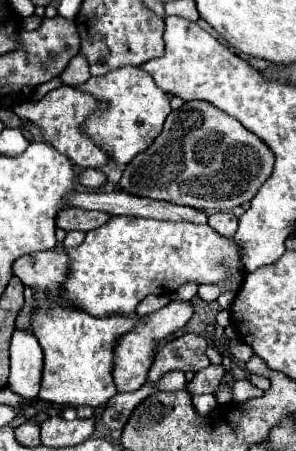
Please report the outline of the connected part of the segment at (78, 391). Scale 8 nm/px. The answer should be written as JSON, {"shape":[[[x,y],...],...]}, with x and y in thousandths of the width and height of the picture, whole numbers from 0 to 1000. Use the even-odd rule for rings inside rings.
{"shape":[[[213,663],[179,667],[193,672],[186,681],[159,681],[125,694],[125,703],[111,703],[111,743],[125,743],[125,756],[145,774],[152,787],[152,814],[145,814],[145,849],[139,849],[139,867],[125,876],[125,885],[145,889],[172,889],[193,898],[240,898],[240,902],[267,902],[267,898],[301,898],[301,902],[341,902],[355,898],[389,871],[389,849],[382,849],[382,774],[389,761],[409,743],[429,743],[456,729],[456,716],[476,712],[476,703],[463,694],[443,698],[368,698],[368,703],[314,703],[294,698],[294,690],[267,690],[260,681],[220,676]]]}

